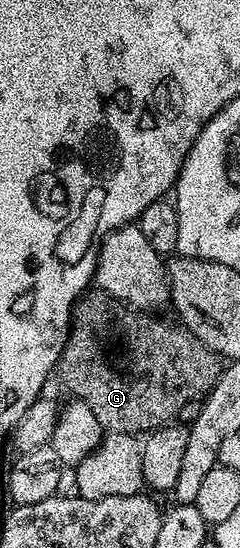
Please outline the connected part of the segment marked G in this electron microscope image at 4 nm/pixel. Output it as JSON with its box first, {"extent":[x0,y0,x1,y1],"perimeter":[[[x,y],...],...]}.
{"extent":[58,291,222,435],"perimeter":[[[99,291],[85,292],[72,309],[68,337],[60,350],[58,377],[60,373],[60,381],[72,392],[71,396],[86,403],[108,433],[144,435],[169,424],[183,405],[190,404],[195,397],[200,399],[207,395],[216,386],[216,378],[222,372],[221,358],[205,347],[183,324],[171,325],[156,316],[160,315],[134,309],[109,293]]]}

